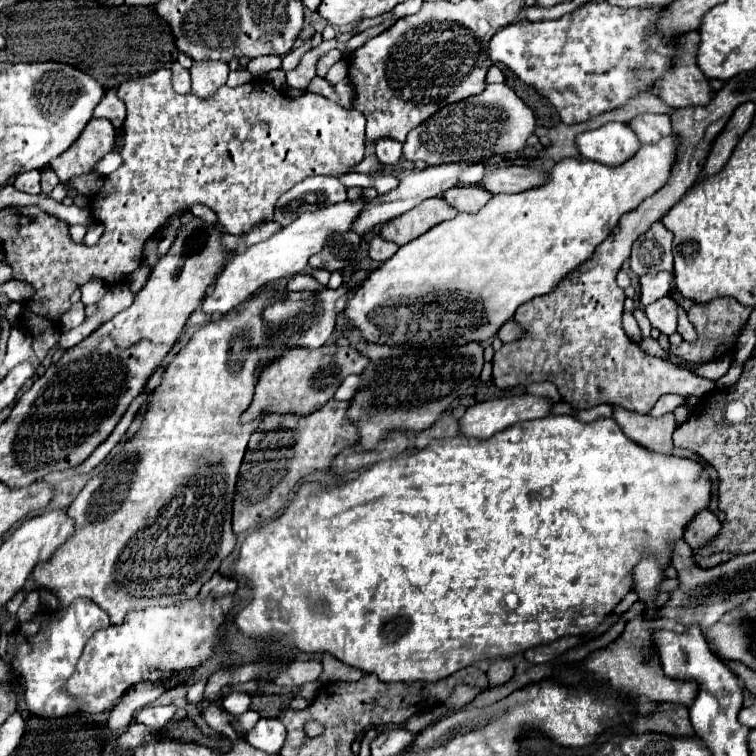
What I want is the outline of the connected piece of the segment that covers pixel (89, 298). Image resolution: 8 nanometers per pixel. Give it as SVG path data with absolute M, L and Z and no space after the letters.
M92 278L92 280L88 280L86 284L80 286L82 302L84 302L84 304L96 304L96 302L106 294L106 290L108 290L108 286L106 286L104 280Z

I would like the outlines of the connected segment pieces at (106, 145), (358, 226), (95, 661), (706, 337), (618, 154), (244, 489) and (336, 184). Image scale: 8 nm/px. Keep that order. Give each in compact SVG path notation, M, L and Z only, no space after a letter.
M92 118L82 136L58 158L50 162L50 168L58 174L60 182L66 182L74 176L88 174L94 170L94 164L108 152L114 150L114 126L110 120Z
M466 160L466 162L462 162L462 164L442 164L442 166L428 166L428 168L424 168L424 170L406 172L406 174L402 176L400 184L398 184L394 190L390 190L390 192L386 192L386 194L380 194L378 198L366 202L366 208L358 214L358 220L354 220L352 232L356 232L358 236L364 238L374 226L384 224L384 222L392 220L392 218L408 212L410 208L414 208L414 206L420 204L422 200L432 198L432 196L442 196L446 190L458 186L460 174L462 174L464 170L468 170L470 166L474 166L474 164L478 164L478 162L476 162L476 160Z
M226 596L226 598L206 598L206 600L186 600L178 606L152 606L140 612L130 612L128 618L124 620L124 624L120 626L110 626L106 630L98 630L86 644L78 666L72 674L72 678L66 682L66 690L72 692L74 696L80 698L82 702L82 710L84 712L102 712L102 710L110 710L116 700L134 684L144 682L144 680L158 680L152 678L154 672L164 672L164 674L174 674L182 668L198 668L202 666L210 656L212 650L220 638L220 626L226 618L226 614L230 612L232 604L234 604L236 596Z
M714 298L712 302L708 304L694 304L688 312L688 318L692 322L692 326L696 328L698 332L698 342L696 344L688 344L688 342L682 342L680 346L670 346L668 352L682 358L682 360L690 360L690 362L712 362L714 356L716 356L716 348L720 344L728 344L728 342L736 342L736 334L740 330L742 324L748 322L748 316L750 316L752 308L750 306L742 306L738 304L738 300L734 298Z
M608 122L596 130L576 136L576 146L582 158L618 166L640 148L636 134L622 122Z
M328 400L324 408L310 416L294 416L290 412L286 416L264 416L250 438L236 484L232 516L236 534L272 518L304 476L328 468L342 448L358 440L358 426L346 420L346 412L348 402Z
M312 176L290 188L276 204L274 220L288 226L300 212L314 212L346 200L346 188L334 176Z

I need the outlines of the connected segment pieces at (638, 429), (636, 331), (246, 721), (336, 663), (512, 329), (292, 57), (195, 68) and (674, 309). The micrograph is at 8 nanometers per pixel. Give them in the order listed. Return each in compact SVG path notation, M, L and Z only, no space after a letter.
M612 406L612 412L622 432L636 444L644 446L650 452L658 452L658 454L674 452L672 430L676 430L678 422L672 412L660 418L654 418L650 414L636 414L622 406Z
M624 312L624 320L622 320L622 324L624 324L626 334L628 334L632 340L642 340L642 330L640 330L640 326L632 312Z
M252 710L244 712L242 716L238 716L238 724L240 724L240 728L242 728L244 736L246 736L246 732L250 732L250 728L254 728L254 724L256 724L256 722L258 722L258 714L256 714L256 712L252 712Z
M324 654L322 656L322 676L320 680L322 682L336 682L336 680L358 680L362 676L360 670L348 666L348 664L342 664L340 660L336 660L334 656L330 654Z
M514 320L506 322L506 324L500 328L500 332L498 332L498 338L500 338L502 342L512 342L512 340L516 340L518 336L520 336L520 328L518 328L518 324L516 324Z
M308 38L308 40L304 40L302 46L290 50L290 52L282 58L282 68L284 68L284 70L292 70L292 68L296 68L298 62L300 62L300 58L302 58L310 48L312 48L312 40Z
M194 62L190 68L192 92L202 98L214 94L220 86L226 84L228 72L230 70L226 62Z
M664 296L660 300L656 300L650 306L652 316L648 316L648 320L652 322L654 328L658 328L664 334L674 334L676 326L678 326L678 302L672 296Z

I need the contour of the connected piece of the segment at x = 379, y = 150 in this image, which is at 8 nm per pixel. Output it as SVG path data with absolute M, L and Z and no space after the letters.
M378 140L376 146L376 156L384 166L392 166L400 160L402 156L402 144L396 140Z

